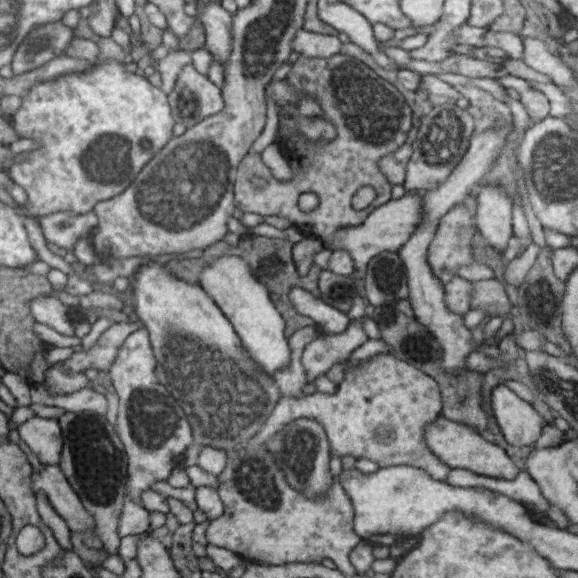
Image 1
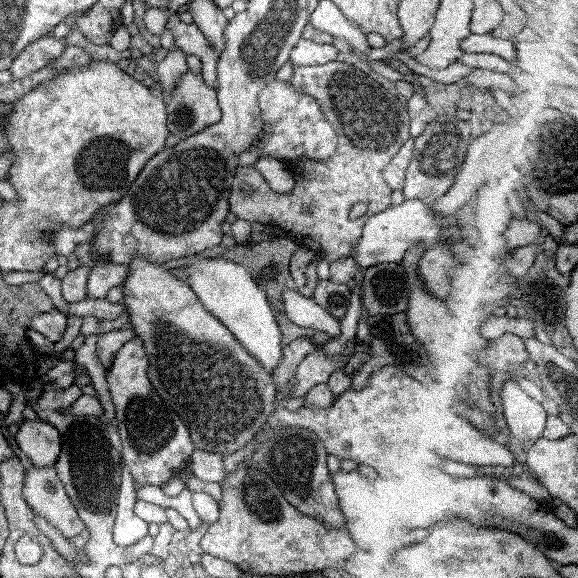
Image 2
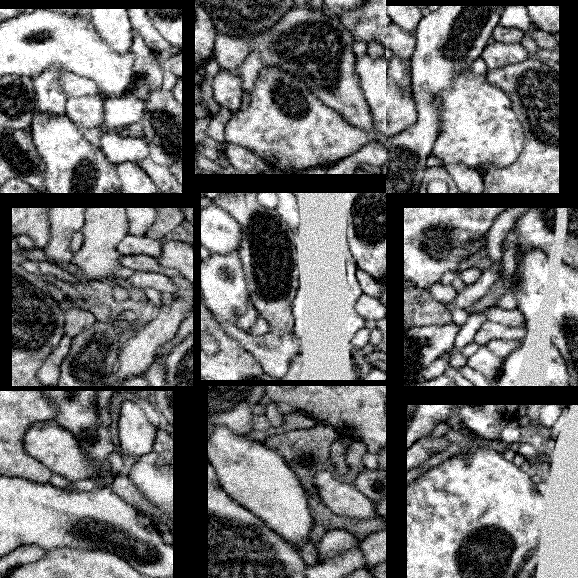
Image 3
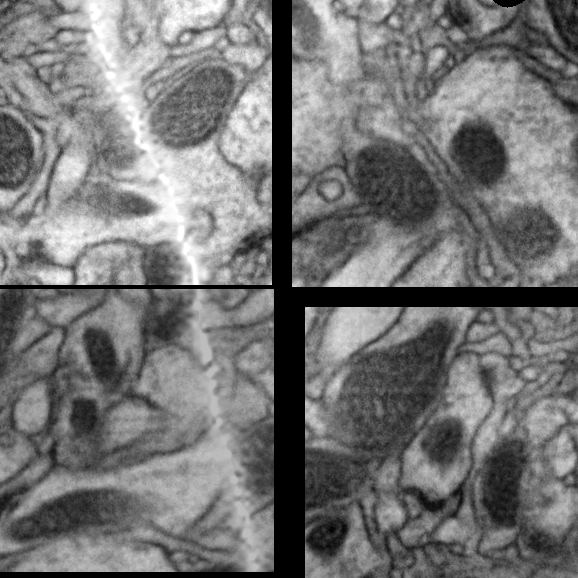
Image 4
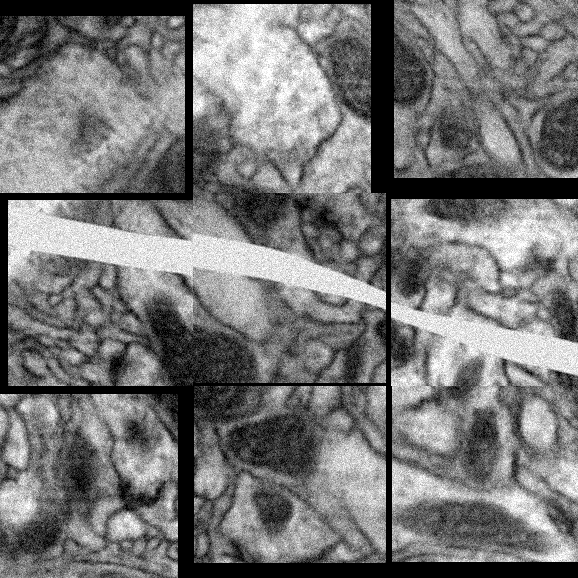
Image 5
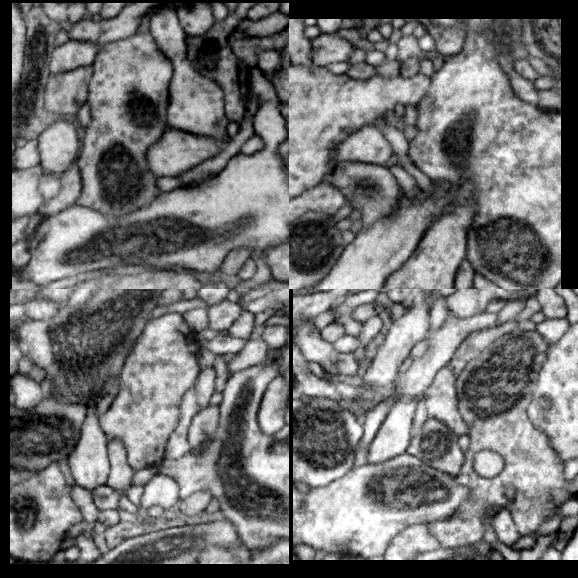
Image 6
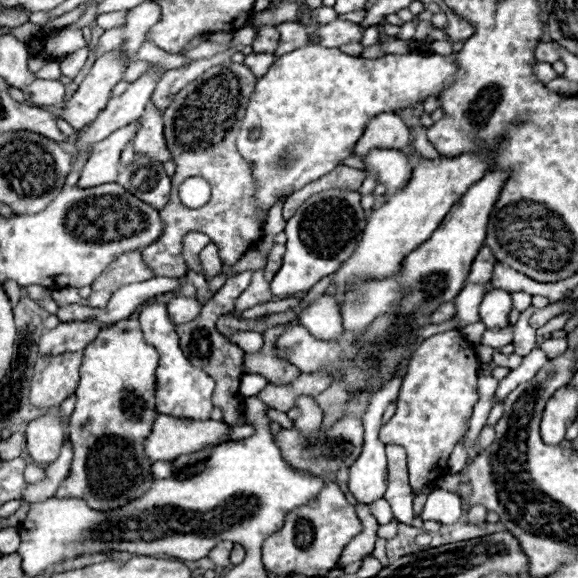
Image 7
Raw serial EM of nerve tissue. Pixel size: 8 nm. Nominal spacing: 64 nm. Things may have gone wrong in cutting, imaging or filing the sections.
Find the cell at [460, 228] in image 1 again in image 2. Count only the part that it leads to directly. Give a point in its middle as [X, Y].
[433, 270]

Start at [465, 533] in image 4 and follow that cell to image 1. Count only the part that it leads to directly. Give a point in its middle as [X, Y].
[152, 501]

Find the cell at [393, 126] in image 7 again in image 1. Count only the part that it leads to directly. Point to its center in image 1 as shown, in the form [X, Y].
[195, 98]

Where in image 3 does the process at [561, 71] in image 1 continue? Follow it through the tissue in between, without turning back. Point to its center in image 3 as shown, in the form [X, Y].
[176, 254]

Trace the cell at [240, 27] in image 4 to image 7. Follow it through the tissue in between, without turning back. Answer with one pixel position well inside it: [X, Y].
[266, 41]

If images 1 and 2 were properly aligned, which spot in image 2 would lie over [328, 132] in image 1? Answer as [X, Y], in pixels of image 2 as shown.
[325, 140]

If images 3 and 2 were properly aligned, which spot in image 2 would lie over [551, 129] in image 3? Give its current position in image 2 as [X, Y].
[366, 131]

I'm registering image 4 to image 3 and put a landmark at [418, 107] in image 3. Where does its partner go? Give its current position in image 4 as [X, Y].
[356, 106]

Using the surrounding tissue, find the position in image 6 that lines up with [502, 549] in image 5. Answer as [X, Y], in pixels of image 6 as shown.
[95, 266]

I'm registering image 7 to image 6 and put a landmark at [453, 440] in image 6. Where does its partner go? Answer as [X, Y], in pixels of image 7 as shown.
[160, 170]

